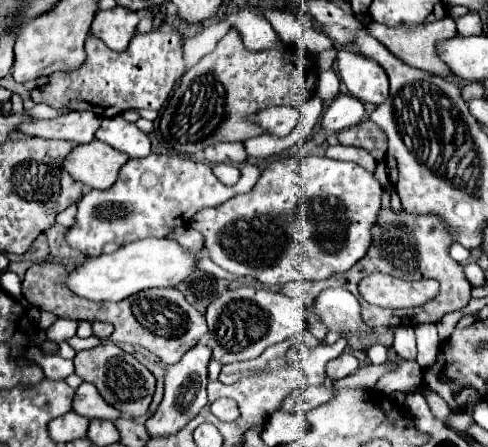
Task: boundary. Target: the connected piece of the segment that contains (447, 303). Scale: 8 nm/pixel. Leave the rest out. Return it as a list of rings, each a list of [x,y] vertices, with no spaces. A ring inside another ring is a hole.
[[[392,208],[388,210],[380,210],[378,216],[378,224],[372,230],[372,248],[368,248],[368,256],[364,256],[364,260],[356,262],[348,272],[344,274],[336,274],[330,276],[326,280],[318,280],[318,282],[310,282],[310,280],[298,280],[298,282],[290,282],[282,286],[282,292],[286,296],[290,296],[292,300],[300,300],[306,308],[312,306],[312,300],[316,298],[316,292],[324,290],[324,288],[334,288],[334,286],[342,286],[348,288],[362,304],[362,312],[364,312],[364,320],[368,320],[368,324],[372,326],[388,326],[388,328],[396,328],[396,326],[420,326],[424,322],[440,322],[444,314],[460,310],[468,304],[470,300],[470,284],[462,272],[462,266],[458,262],[454,262],[448,254],[448,248],[452,244],[452,238],[448,238],[448,234],[444,232],[444,226],[440,224],[440,220],[436,220],[434,216],[408,216],[406,212],[402,214],[394,214]],[[374,272],[384,272],[384,274],[392,274],[398,276],[402,280],[438,280],[440,282],[440,294],[420,306],[420,308],[404,308],[404,310],[384,310],[380,306],[372,306],[368,304],[360,294],[358,294],[358,282]]]

